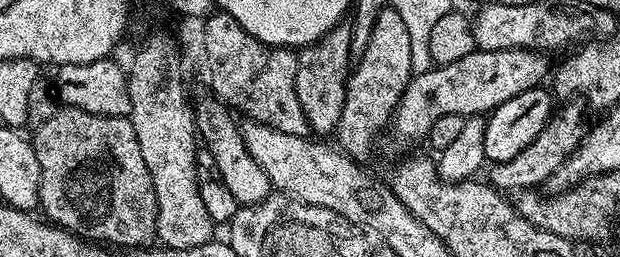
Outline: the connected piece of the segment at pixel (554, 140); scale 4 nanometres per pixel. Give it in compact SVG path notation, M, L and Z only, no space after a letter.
M577 101L566 102L562 106L565 108L558 115L556 112L550 118L545 128L539 133L539 137L535 137L535 141L531 141L531 145L527 145L523 153L515 153L511 161L494 163L488 168L490 170L487 176L488 182L502 193L509 193L512 187L517 187L516 189L540 188L540 183L542 186L559 169L559 165L563 165L565 158L581 145L583 130L581 131L580 106L582 107L582 104Z

